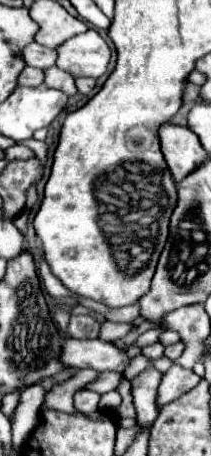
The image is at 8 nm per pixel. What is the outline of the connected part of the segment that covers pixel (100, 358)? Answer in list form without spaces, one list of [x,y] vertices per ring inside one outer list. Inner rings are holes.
[[[65,338],[61,348],[61,364],[67,368],[93,368],[97,372],[113,370],[125,372],[127,368],[127,354],[121,352],[115,344],[105,340],[77,340]]]

